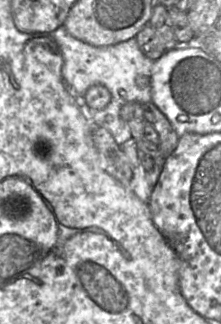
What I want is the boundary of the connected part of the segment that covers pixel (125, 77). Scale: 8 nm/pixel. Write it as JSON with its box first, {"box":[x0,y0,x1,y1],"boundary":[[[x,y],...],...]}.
{"box":[51,25,154,145],"boundary":[[[61,25],[51,34],[63,57],[62,77],[72,92],[84,96],[87,89],[95,84],[101,84],[111,92],[111,101],[102,110],[93,114],[93,122],[106,128],[118,145],[132,138],[131,130],[121,118],[121,108],[128,102],[138,102],[141,105],[151,102],[151,73],[154,61],[147,58],[140,50],[136,37],[118,44],[96,47],[71,36]]]}

